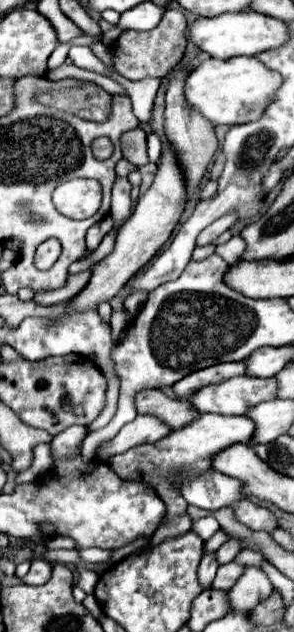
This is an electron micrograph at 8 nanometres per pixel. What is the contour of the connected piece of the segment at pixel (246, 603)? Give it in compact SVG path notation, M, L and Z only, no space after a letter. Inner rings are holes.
M247 566L243 576L229 590L231 612L251 614L263 598L269 598L271 592L273 592L273 586L271 586L269 578L265 576L265 572L259 568Z

